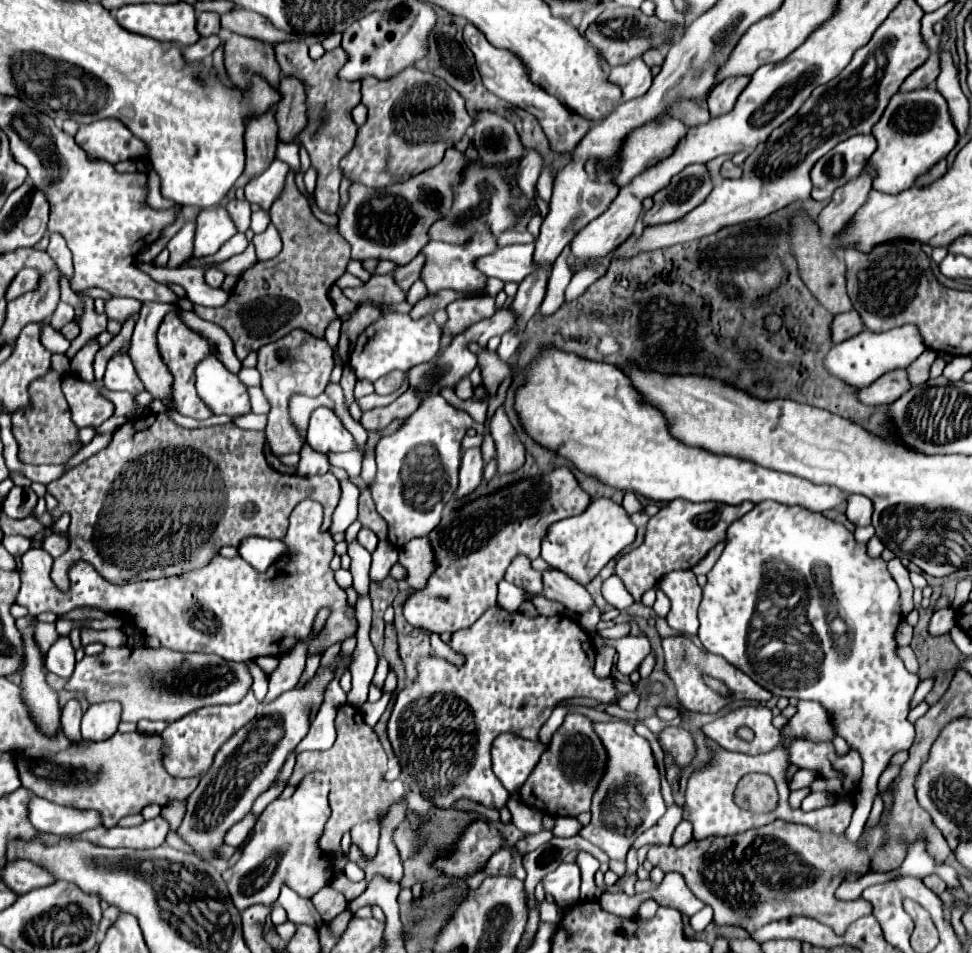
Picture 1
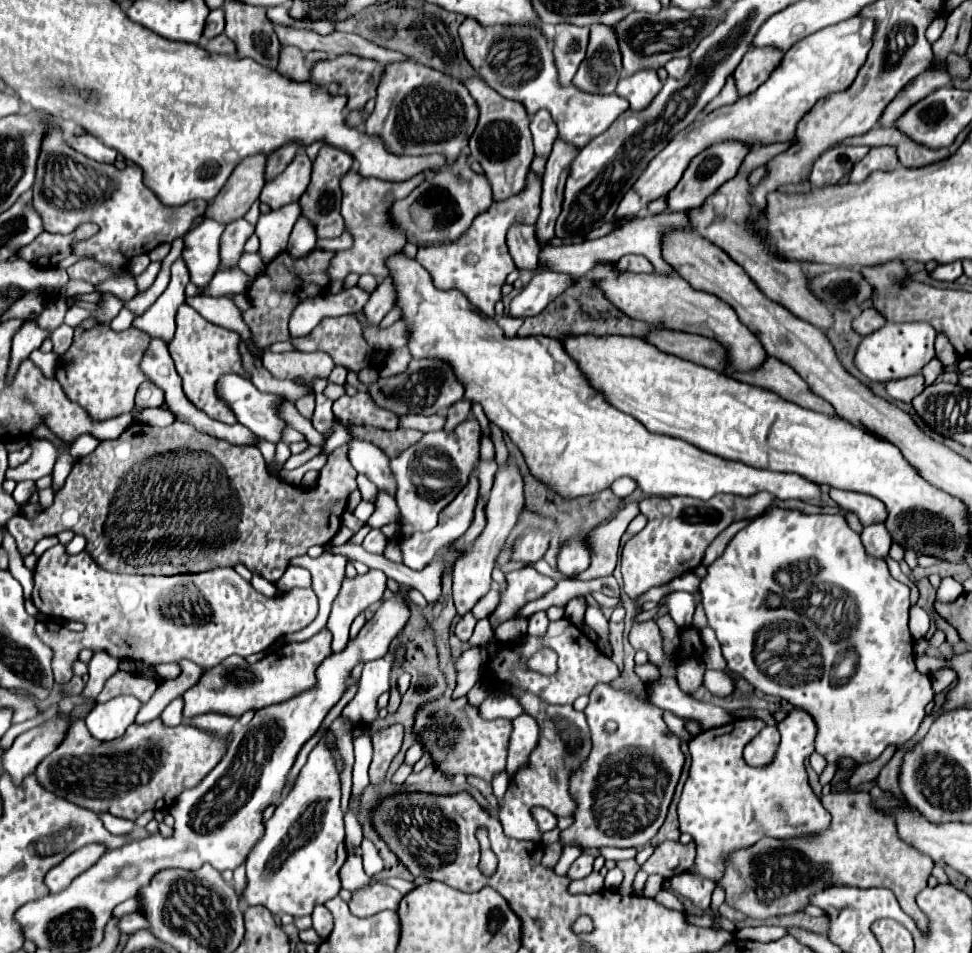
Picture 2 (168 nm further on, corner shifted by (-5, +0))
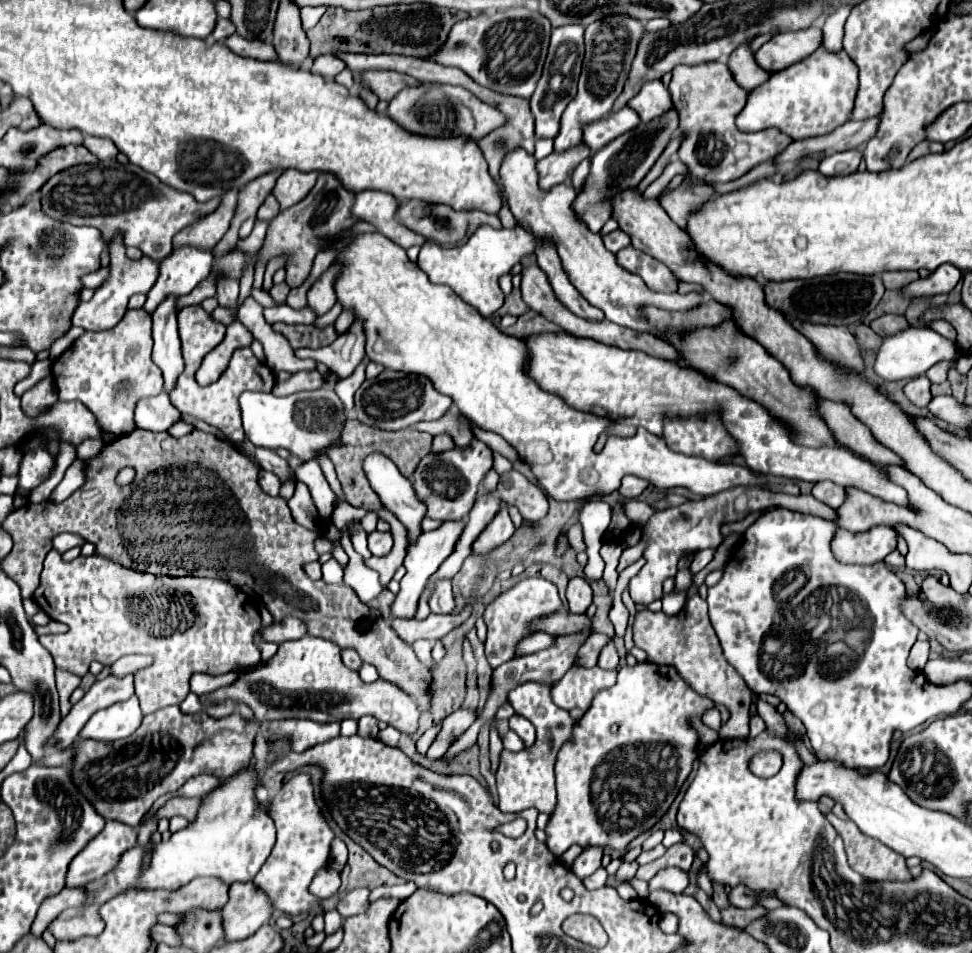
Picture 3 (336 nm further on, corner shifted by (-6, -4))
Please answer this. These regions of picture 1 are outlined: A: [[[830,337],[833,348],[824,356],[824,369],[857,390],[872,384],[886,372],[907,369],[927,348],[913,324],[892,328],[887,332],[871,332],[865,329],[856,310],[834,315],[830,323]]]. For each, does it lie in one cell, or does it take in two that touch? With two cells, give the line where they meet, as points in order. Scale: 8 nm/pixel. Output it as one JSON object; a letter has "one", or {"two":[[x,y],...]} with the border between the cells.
{"A":{"two":[[864,329],[848,337],[833,345]]}}

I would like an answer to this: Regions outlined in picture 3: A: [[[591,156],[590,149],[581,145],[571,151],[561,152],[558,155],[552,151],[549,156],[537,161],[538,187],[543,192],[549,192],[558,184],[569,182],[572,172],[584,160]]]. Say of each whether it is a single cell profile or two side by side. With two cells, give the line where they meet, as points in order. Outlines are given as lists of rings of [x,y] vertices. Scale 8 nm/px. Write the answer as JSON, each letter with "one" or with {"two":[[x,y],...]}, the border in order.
{"A":"one"}

